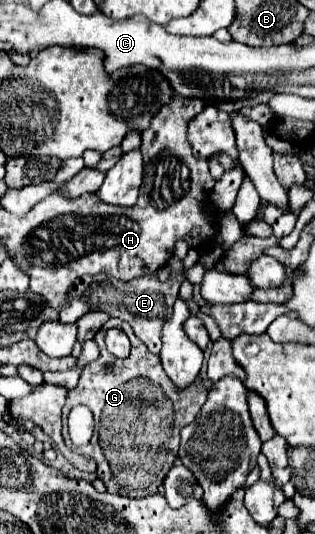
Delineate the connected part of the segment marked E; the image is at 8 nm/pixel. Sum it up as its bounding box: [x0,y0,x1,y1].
[60,257,184,353]

